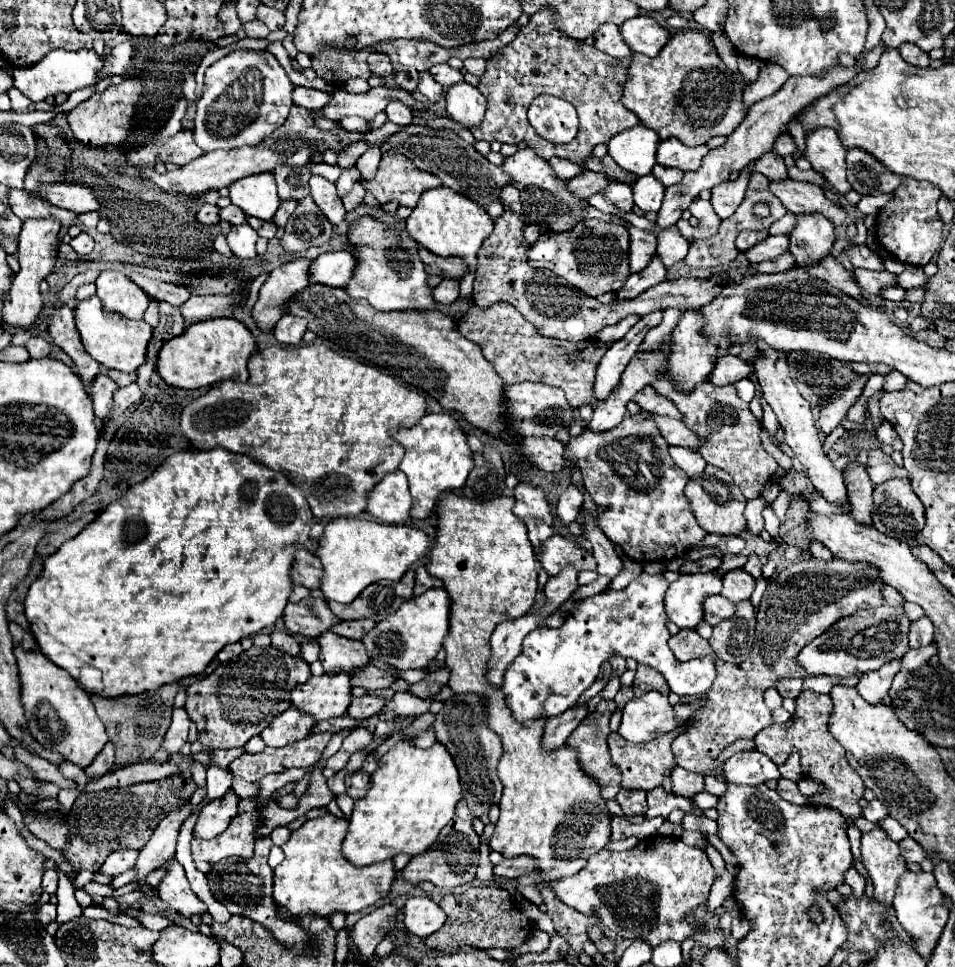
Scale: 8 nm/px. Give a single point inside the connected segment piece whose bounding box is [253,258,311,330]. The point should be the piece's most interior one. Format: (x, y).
(289, 278)

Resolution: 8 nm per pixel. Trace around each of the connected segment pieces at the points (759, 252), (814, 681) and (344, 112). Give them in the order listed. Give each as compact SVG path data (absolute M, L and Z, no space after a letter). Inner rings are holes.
M781 234L781 236L769 236L767 240L749 248L745 254L749 262L763 262L763 260L773 260L781 256L781 252L785 250L789 250L789 236Z
M819 675L810 676L803 682L805 688L817 693L829 694L835 684L857 684L859 678L839 678L836 676Z
M371 88L365 94L349 94L345 90L335 90L333 100L321 110L325 118L329 120L341 120L343 116L363 116L367 120L373 120L379 112L385 110L387 102L391 98L403 100L411 110L423 110L425 104L411 98L405 90L389 90L389 88Z

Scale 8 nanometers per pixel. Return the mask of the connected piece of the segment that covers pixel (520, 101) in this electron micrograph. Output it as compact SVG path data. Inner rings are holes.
M553 8L535 12L529 24L519 30L517 38L487 60L485 74L479 82L479 90L485 92L487 98L485 120L479 128L473 128L473 136L477 140L499 140L507 144L519 144L525 140L527 146L545 160L557 156L585 168L585 160L597 144L609 142L615 134L639 124L639 118L621 104L629 62L631 60L627 58L619 60L599 52L587 42L563 36L559 28L553 28ZM539 94L563 98L577 108L579 134L571 144L557 146L541 140L533 132L533 126L527 120L527 110Z

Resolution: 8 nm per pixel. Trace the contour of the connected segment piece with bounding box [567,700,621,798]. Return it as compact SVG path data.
M601 700L595 708L595 712L591 712L567 738L567 744L573 746L579 752L579 760L581 760L581 768L591 774L599 786L601 786L601 796L603 798L615 798L617 792L621 790L621 772L617 772L617 766L611 762L609 756L609 748L607 748L607 736L609 736L609 718L613 714L613 710L617 710L615 700Z

